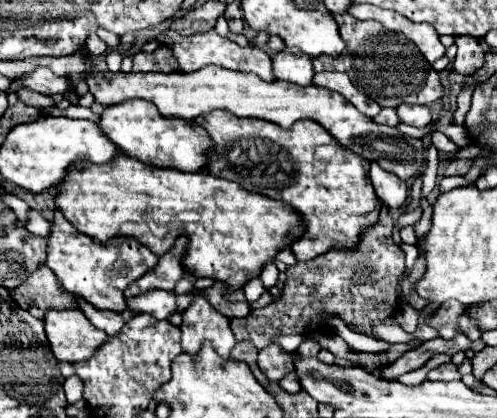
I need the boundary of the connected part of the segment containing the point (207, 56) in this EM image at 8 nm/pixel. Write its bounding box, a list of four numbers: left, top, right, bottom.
[158,29,276,81]

